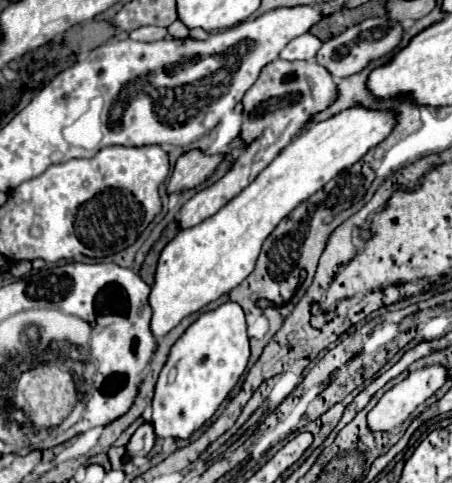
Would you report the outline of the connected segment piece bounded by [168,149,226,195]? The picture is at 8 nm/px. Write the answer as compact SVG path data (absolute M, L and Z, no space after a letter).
M192 149L186 151L178 157L174 173L170 177L168 183L168 195L176 193L176 191L186 191L186 189L196 189L198 185L202 185L206 179L210 179L218 165L224 161L226 153L214 153L214 155L206 155L200 149Z

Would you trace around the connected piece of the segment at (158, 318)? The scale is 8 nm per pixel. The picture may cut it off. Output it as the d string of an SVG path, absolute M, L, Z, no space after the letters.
M364 107L346 109L340 115L312 125L292 139L278 157L216 215L196 227L182 229L160 253L154 285L150 291L154 337L164 337L184 317L196 313L210 301L242 283L256 265L262 243L278 223L302 201L322 189L342 169L360 161L372 147L382 143L394 127L390 111L372 111Z

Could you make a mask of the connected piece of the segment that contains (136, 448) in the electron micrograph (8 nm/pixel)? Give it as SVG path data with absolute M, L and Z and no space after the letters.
M152 423L140 425L136 429L136 433L132 435L132 439L128 441L128 445L126 445L126 451L128 451L126 459L130 461L130 459L134 459L138 455L146 455L154 447L154 443L156 443L156 435L154 435Z

